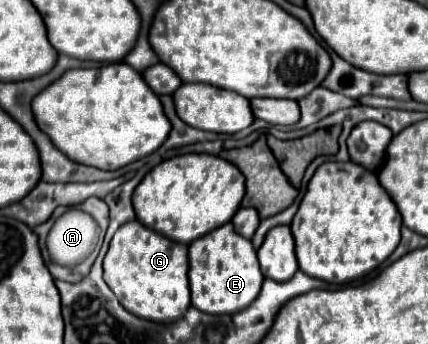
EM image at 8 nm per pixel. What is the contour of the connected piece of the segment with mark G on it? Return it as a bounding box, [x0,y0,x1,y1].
[103,221,191,323]

